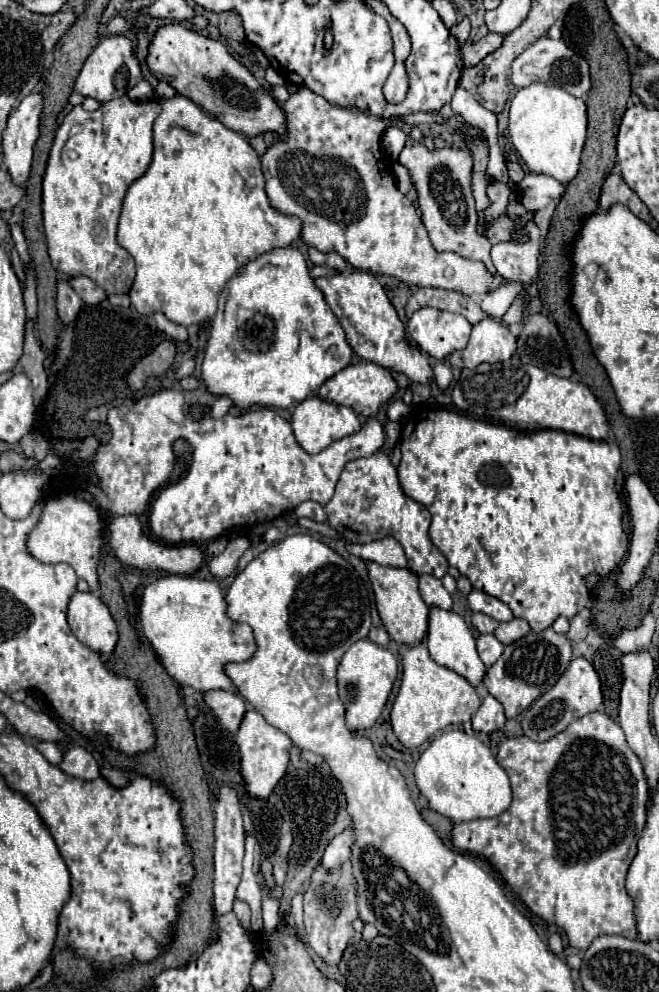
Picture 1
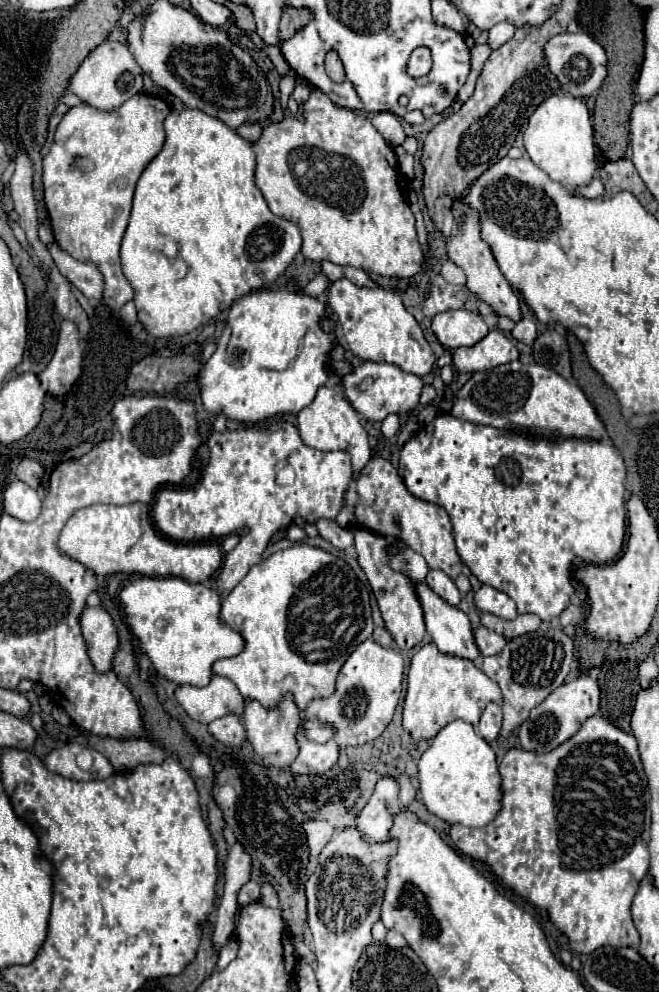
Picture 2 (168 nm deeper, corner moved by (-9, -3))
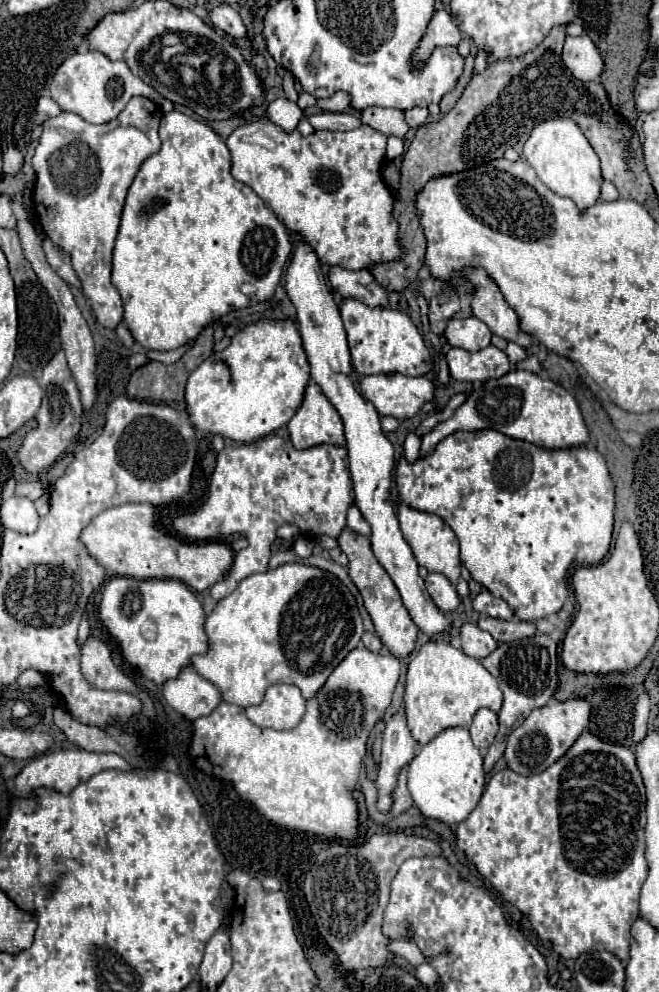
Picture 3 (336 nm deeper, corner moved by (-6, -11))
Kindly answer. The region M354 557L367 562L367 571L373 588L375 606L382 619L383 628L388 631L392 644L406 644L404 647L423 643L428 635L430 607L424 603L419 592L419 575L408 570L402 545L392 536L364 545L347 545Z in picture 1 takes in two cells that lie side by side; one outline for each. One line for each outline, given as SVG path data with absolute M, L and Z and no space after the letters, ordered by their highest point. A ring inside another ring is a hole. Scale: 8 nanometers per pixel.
M392 536L364 545L348 543L347 550L354 557L358 556L366 562L376 562L376 564L381 564L382 566L407 567L407 560L402 545Z
M367 562L367 569L376 597L375 606L392 644L398 642L408 647L423 643L428 635L430 607L424 603L419 592L419 575L408 570L408 567L382 566L376 562Z

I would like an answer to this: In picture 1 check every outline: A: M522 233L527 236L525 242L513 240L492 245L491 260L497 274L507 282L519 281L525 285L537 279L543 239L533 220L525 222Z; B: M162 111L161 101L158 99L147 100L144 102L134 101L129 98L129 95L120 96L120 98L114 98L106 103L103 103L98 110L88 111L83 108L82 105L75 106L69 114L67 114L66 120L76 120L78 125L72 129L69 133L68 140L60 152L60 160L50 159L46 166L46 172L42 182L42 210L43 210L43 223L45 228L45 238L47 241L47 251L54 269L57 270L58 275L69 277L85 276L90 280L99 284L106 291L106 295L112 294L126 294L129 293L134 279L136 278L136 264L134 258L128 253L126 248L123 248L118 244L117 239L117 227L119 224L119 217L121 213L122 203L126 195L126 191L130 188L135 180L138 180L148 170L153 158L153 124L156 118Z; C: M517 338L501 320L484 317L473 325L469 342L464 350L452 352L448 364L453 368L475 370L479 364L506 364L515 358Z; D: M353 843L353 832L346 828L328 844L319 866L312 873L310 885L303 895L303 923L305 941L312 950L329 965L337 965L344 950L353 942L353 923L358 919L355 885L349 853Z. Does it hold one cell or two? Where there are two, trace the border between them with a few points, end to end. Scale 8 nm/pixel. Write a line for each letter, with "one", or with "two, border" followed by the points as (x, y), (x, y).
A: one
B: one
C: one
D: two, border (348, 861), (331, 871), (327, 871), (319, 865)

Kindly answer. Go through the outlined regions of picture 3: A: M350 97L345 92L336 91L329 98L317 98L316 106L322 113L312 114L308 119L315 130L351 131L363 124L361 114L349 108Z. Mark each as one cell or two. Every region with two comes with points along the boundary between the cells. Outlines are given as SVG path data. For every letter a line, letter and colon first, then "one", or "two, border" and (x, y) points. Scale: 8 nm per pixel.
A: two, border (349, 109), (342, 112), (322, 112)

